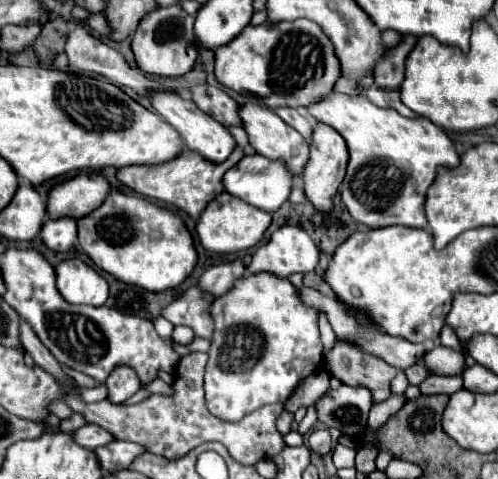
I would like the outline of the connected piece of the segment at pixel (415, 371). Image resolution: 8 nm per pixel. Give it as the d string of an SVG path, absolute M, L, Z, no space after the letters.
M416 363L416 365L408 367L404 373L406 373L406 379L408 379L410 385L418 385L418 383L422 383L422 379L428 377L428 371L422 367L422 363Z

